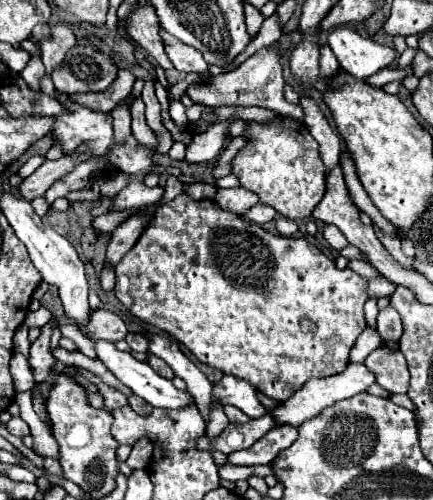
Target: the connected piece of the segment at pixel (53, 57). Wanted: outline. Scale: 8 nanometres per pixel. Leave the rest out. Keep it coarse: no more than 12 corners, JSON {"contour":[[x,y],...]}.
{"contour":[[53,24],[51,36],[41,42],[47,76],[59,68],[75,46],[67,24]]}

